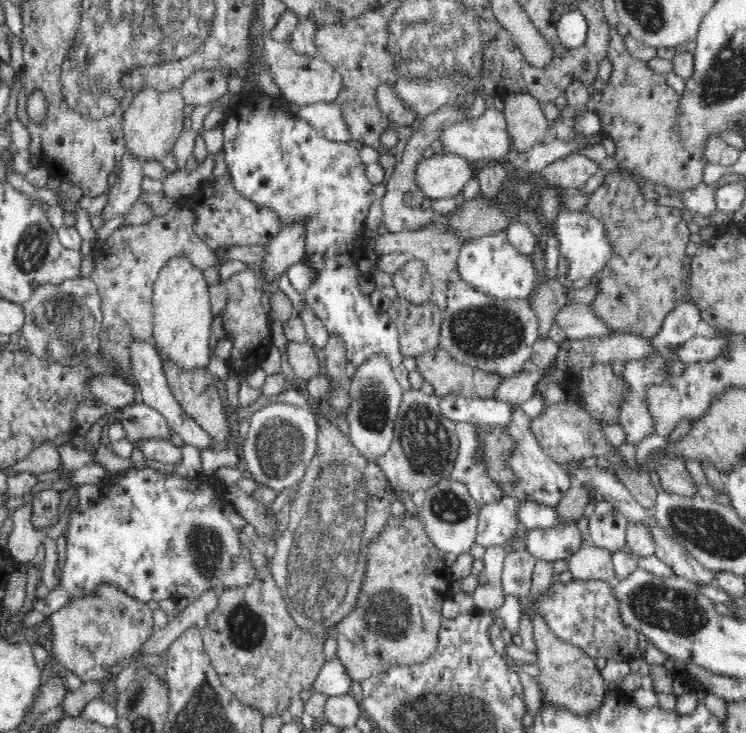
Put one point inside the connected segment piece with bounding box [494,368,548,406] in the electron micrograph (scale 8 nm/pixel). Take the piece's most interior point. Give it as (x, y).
(519, 389)

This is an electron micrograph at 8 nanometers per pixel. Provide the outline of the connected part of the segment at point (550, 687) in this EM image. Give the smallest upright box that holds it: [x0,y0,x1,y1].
[531,613,606,717]

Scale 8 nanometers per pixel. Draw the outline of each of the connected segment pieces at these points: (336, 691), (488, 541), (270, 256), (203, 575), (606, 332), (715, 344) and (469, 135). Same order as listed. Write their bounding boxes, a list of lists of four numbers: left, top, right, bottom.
[[309,657,352,697],[475,497,522,547],[256,221,306,282],[33,466,263,617],[555,304,624,340],[678,333,728,363],[440,108,511,165]]

